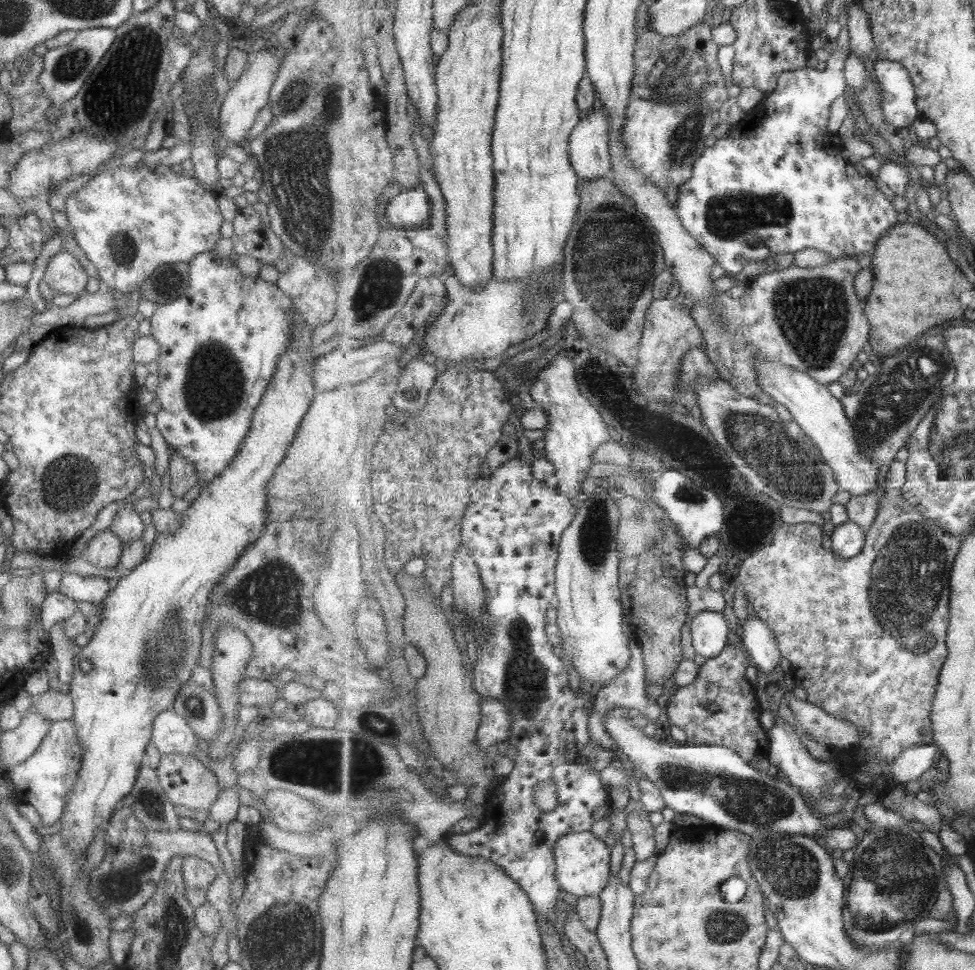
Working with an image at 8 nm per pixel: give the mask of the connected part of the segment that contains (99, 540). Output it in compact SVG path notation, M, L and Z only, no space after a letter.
M110 530L95 533L86 546L89 564L95 568L117 568L122 545Z

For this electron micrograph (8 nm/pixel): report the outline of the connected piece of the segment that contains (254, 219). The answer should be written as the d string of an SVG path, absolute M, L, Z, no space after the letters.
M261 201L249 203L249 206L240 208L232 220L231 241L233 242L233 252L239 255L246 253L247 256L257 259L259 263L267 262L274 265L275 260L279 260L283 256L283 246L271 230L267 209L267 205Z

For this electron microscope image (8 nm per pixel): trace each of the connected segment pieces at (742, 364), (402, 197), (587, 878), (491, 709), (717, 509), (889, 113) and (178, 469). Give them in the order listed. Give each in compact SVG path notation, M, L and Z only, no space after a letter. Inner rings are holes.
M841 257L825 266L817 266L815 268L803 268L802 266L791 265L785 270L763 273L756 279L750 280L747 283L747 287L743 295L739 299L733 298L733 296L731 296L727 291L721 291L714 292L710 300L700 300L699 302L694 303L689 313L697 321L699 328L703 331L704 342L707 346L706 353L711 359L711 362L718 365L720 378L729 381L729 384L732 384L741 394L753 397L754 399L755 394L759 391L767 393L764 392L762 388L759 388L758 372L756 372L755 367L754 358L761 357L768 361L777 361L778 363L792 366L797 370L807 372L807 374L810 374L815 380L818 380L824 385L831 384L831 382L837 382L849 369L851 369L851 364L857 360L857 354L863 350L863 346L867 344L867 341L870 340L870 336L872 335L872 327L871 324L869 324L868 315L865 314L864 305L861 304L861 300L859 300L859 297L857 296L854 285L857 275L861 270L862 269L859 268L859 262L857 262L857 258L855 257Z
M423 187L403 190L392 197L384 216L399 229L417 229L429 222L432 214L430 196Z
M590 831L569 833L563 835L555 846L556 877L562 890L575 895L577 898L600 896L608 886L611 876L611 850L603 840Z
M496 698L481 699L481 726L477 730L477 749L485 751L489 746L498 746L509 740L513 728L513 718L508 713L508 708Z
M671 469L661 472L655 480L654 492L655 504L667 512L669 520L672 520L678 528L679 534L685 540L688 549L699 549L701 543L710 536L718 535L725 524L725 504L719 500L719 496L702 486L697 486L691 478L683 476L679 470Z
M877 60L874 72L881 84L881 105L887 122L897 130L912 126L921 116L908 68L897 61Z
M170 448L170 454L169 491L173 499L190 497L199 484L195 469L175 449Z

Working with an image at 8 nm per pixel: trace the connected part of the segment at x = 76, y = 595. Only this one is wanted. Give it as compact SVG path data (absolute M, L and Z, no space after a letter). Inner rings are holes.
M65 573L61 576L57 593L59 597L72 598L74 601L102 602L107 596L111 585L107 578L99 576L85 576L84 578L77 573Z

